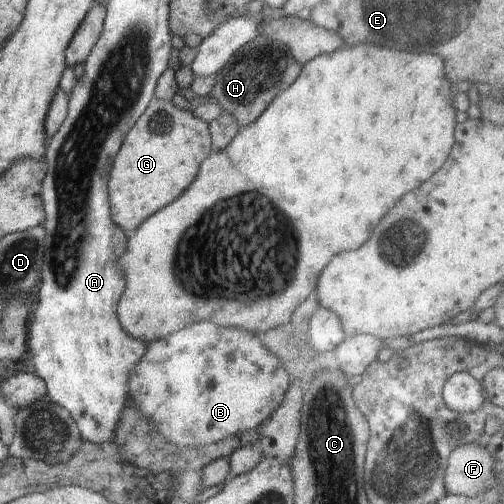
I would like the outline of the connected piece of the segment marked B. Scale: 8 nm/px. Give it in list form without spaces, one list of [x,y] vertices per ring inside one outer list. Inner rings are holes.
[[[196,322],[174,334],[148,342],[146,354],[130,374],[128,395],[130,404],[156,426],[162,437],[184,448],[234,438],[256,429],[278,410],[288,386],[290,380],[280,360],[262,346],[254,334],[242,328],[220,328],[212,322]]]

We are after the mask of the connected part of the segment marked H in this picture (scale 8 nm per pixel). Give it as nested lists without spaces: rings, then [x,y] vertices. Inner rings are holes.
[[[259,35],[234,52],[228,62],[217,72],[214,76],[215,83],[211,95],[223,107],[224,112],[234,115],[237,122],[243,127],[253,123],[268,108],[274,97],[286,90],[286,87],[289,87],[298,78],[302,67],[298,60],[292,58],[292,52],[286,44],[278,41],[270,42],[268,38],[260,38]]]

